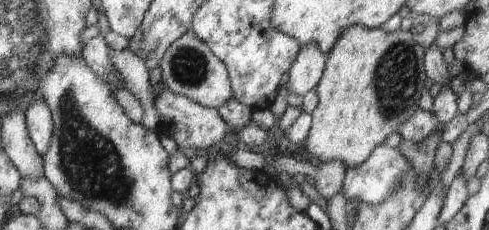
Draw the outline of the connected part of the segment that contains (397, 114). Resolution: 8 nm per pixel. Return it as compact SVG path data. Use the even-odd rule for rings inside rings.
M354 24L347 27L342 32L342 35L335 41L331 50L327 53L325 70L322 72L320 81L315 87L315 90L317 91L317 106L311 113L312 125L308 137L304 141L307 151L318 157L321 162L339 159L342 163L344 163L347 169L351 167L358 167L361 163L364 163L377 145L384 143L384 140L389 134L396 133L396 131L398 132L400 125L402 125L407 119L410 119L412 114L420 108L419 101L421 96L426 92L424 88L424 81L426 81L427 75L425 74L423 66L424 60L425 49L413 40L412 34L409 31L400 29L395 32L387 32L384 28L368 29L360 24Z

